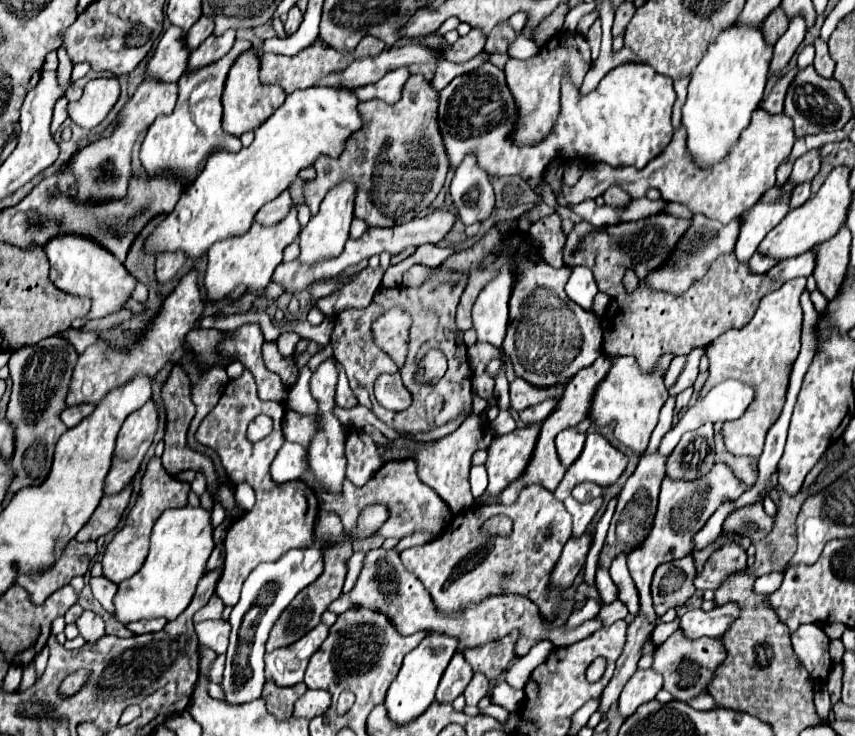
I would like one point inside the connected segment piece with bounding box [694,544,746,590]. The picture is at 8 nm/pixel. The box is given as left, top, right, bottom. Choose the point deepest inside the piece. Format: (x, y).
(731, 558)

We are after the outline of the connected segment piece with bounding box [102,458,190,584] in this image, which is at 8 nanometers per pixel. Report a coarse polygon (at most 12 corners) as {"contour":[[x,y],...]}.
{"contour":[[152,458],[136,506],[108,544],[104,576],[120,584],[148,556],[158,516],[188,500]]}

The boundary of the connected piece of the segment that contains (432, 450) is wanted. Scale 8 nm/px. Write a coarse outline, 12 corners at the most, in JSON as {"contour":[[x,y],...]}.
{"contour":[[472,390],[474,414],[438,442],[394,440],[414,450],[418,476],[450,508],[474,504],[468,470],[492,442],[478,416]]}

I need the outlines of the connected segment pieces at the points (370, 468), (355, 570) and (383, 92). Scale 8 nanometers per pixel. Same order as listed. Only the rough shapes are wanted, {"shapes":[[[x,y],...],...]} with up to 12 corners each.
{"shapes":[[[360,428],[346,436],[346,478],[364,486],[384,464]],[[354,550],[348,562],[344,594],[354,588],[366,552]],[[406,66],[396,68],[382,80],[362,86],[360,100],[380,98],[394,104],[402,98],[402,88],[410,78]]]}

